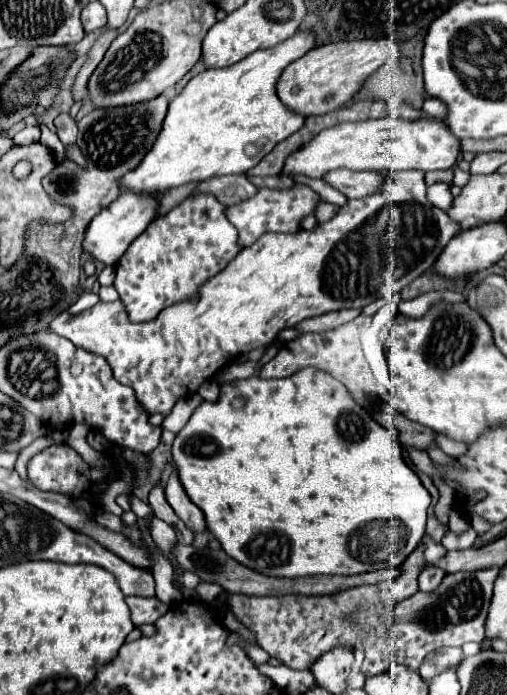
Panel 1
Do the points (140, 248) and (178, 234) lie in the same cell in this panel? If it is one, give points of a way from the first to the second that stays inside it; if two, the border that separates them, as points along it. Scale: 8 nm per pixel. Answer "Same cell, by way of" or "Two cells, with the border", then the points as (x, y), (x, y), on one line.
Same cell, by way of (162, 250)

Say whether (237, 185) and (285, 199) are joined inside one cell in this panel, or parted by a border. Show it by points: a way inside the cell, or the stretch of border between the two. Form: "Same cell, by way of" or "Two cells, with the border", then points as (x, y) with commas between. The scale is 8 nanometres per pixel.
Two cells, with the border (227, 207), (239, 204), (240, 202), (247, 200), (248, 198), (252, 198), (252, 196), (256, 195), (256, 192), (258, 192), (259, 189)

